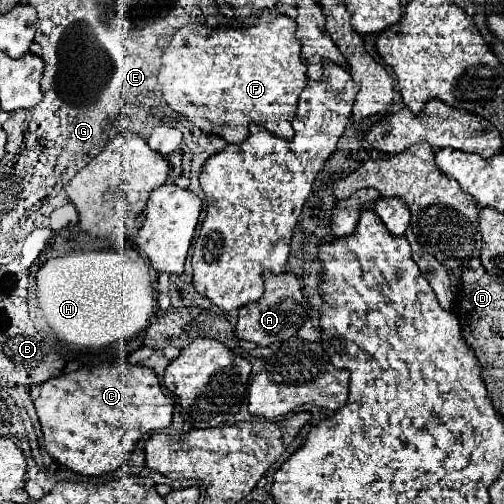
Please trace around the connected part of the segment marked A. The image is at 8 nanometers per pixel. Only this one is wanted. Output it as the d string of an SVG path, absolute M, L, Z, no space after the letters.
M263 274L265 280L265 292L257 302L249 302L239 310L239 322L235 328L235 334L243 340L251 340L257 346L269 346L273 342L281 342L291 338L309 318L309 300L301 292L301 284L295 274Z

